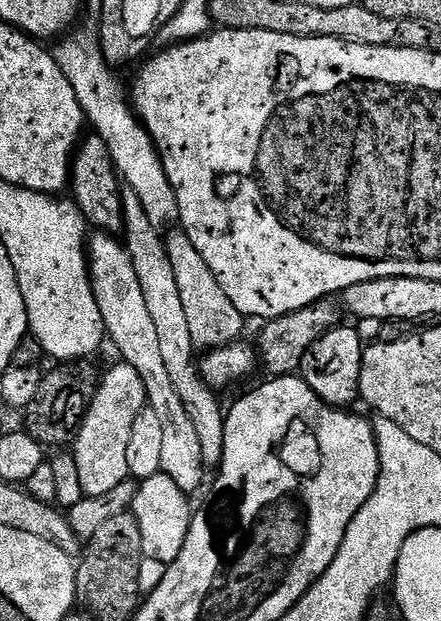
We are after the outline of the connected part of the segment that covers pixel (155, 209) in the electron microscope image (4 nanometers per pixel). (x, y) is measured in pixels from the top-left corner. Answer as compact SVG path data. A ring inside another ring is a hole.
M93 27L80 28L63 37L57 47L55 45L54 60L64 71L68 82L71 82L72 90L76 93L76 100L93 133L104 139L104 144L108 146L114 168L121 181L129 188L129 191L136 194L153 226L159 230L165 229L168 226L166 224L177 221L179 206L171 183L164 174L163 162L159 158L158 151L155 150L153 140L131 108L127 95L125 98L123 92L116 87L115 73L107 66L103 58L95 29Z

